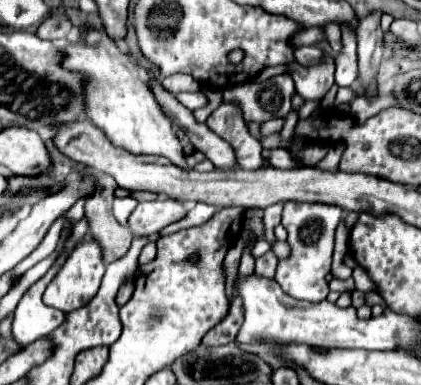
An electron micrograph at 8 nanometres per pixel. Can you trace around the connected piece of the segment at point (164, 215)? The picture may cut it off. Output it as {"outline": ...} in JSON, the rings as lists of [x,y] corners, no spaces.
{"outline":[[[153,200],[153,202],[139,202],[139,206],[129,216],[127,224],[133,236],[151,236],[171,222],[185,218],[187,210],[177,200]]]}

